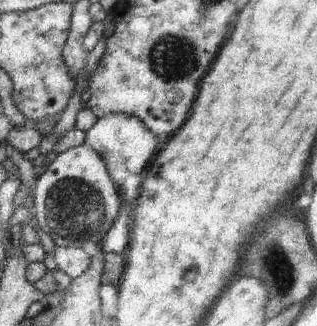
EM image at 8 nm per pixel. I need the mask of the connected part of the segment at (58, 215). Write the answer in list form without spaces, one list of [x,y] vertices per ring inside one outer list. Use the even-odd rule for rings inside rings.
[[[85,144],[59,154],[33,186],[33,192],[40,228],[55,244],[66,247],[92,248],[103,242],[119,216],[124,198],[122,188],[115,184],[106,161]]]

